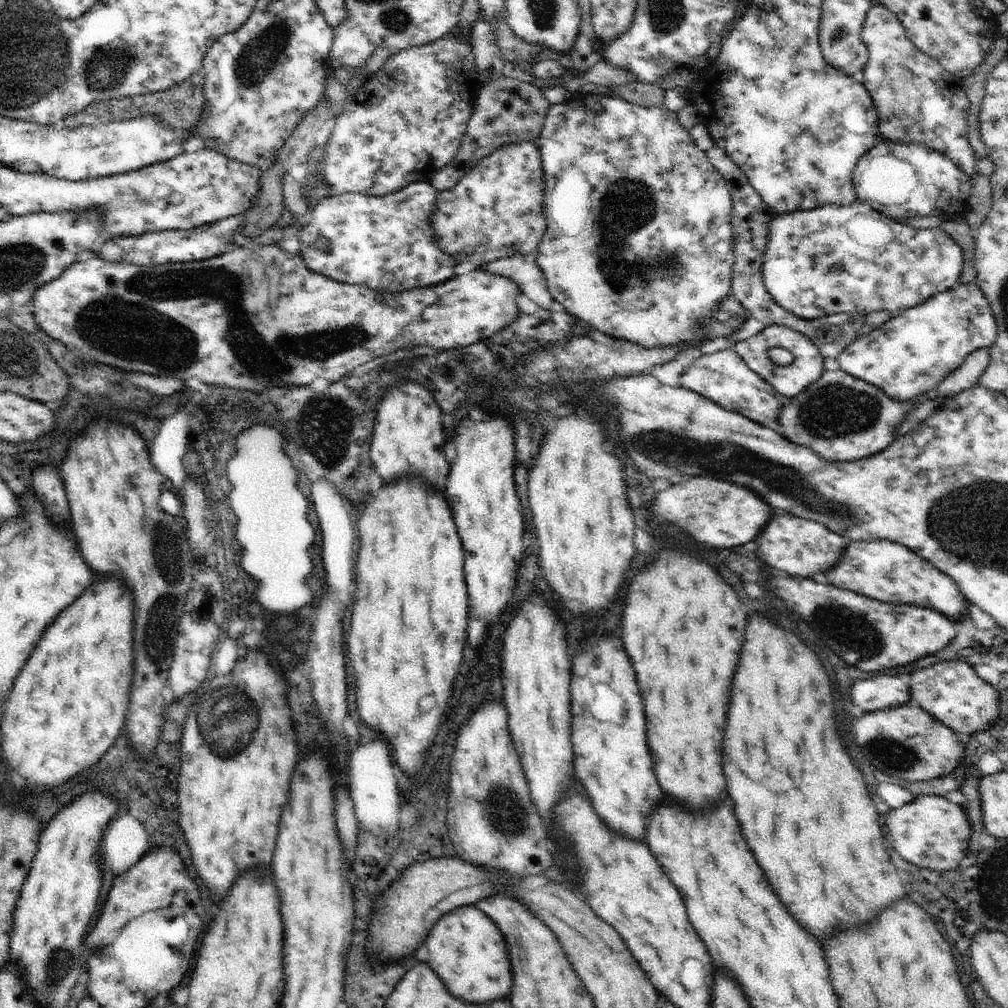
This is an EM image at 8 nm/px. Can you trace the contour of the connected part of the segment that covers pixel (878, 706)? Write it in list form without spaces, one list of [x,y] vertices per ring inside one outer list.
[[[890,673],[856,682],[852,698],[864,712],[885,711],[912,703],[910,685]]]

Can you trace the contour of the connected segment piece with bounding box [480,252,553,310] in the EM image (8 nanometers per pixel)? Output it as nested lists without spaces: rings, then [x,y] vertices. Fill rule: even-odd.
[[[535,252],[527,255],[512,255],[483,265],[480,270],[507,277],[513,283],[516,283],[517,288],[526,294],[532,302],[548,310],[553,298],[535,256]]]

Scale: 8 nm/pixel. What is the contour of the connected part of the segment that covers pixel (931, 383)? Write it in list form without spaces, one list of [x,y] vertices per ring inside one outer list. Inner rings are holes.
[[[976,283],[957,284],[955,288],[942,291],[917,307],[896,314],[878,328],[866,330],[835,358],[840,368],[854,378],[882,389],[888,397],[899,401],[917,401],[926,393],[936,390],[938,384],[956,370],[966,357],[975,350],[990,348],[997,337],[997,324],[986,295]]]

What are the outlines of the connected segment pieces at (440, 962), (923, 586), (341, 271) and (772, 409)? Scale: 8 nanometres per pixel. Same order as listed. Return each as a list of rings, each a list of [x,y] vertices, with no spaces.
[[[474,906],[452,910],[431,928],[423,945],[422,954],[430,960],[432,970],[436,970],[440,980],[456,998],[466,1002],[494,1002],[510,994],[512,970],[504,946],[504,936],[488,918]]]
[[[884,539],[851,542],[841,561],[821,575],[820,580],[883,603],[926,607],[948,617],[954,624],[968,616],[965,612],[971,604],[946,573],[907,546]]]
[[[422,181],[412,183],[410,186],[399,190],[391,195],[383,197],[375,197],[372,195],[363,195],[362,193],[344,193],[336,195],[335,197],[326,196],[323,201],[314,206],[310,212],[309,217],[306,219],[306,224],[299,232],[299,242],[301,244],[302,260],[305,260],[305,265],[315,273],[323,274],[328,278],[334,279],[336,282],[348,283],[351,285],[362,285],[370,287],[379,293],[390,292],[396,293],[397,291],[405,291],[414,288],[425,289],[427,286],[434,286],[450,277],[454,276],[454,267],[458,264],[449,254],[443,253],[438,247],[433,232],[429,225],[430,213],[433,213],[434,203],[437,201],[437,190],[430,184],[429,181]]]
[[[733,348],[714,354],[704,353],[695,359],[680,378],[682,387],[697,392],[725,409],[743,414],[750,420],[763,424],[766,418],[777,420],[779,411],[787,401],[759,374],[744,362]]]

